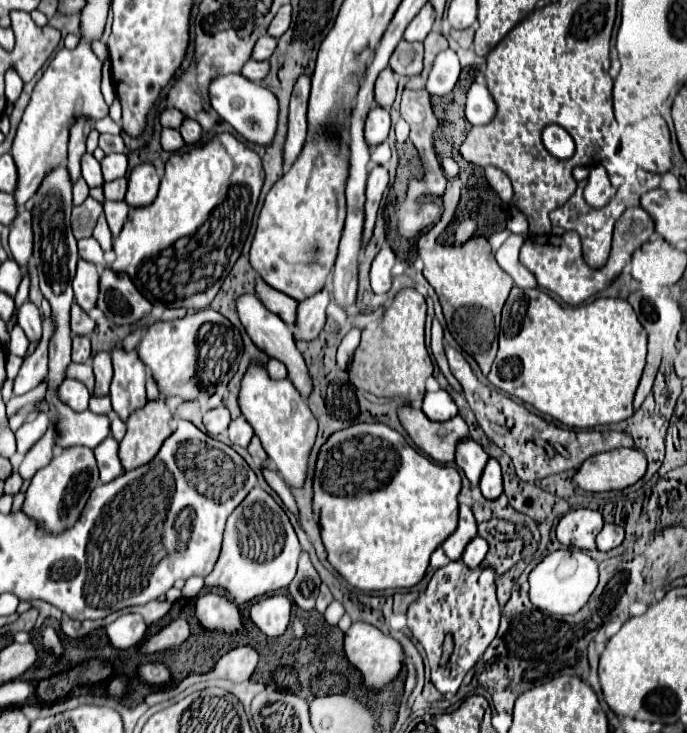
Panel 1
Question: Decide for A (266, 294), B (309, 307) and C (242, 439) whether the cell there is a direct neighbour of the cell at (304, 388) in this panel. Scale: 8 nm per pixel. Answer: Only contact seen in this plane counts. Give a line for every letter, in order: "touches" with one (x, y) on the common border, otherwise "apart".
A: touches (272, 312)
B: touches (292, 336)
C: apart

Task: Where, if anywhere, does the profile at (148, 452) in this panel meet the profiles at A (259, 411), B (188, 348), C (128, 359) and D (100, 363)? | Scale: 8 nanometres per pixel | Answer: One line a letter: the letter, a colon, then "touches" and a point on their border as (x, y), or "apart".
A: apart
B: touches (165, 396)
C: touches (135, 409)
D: apart

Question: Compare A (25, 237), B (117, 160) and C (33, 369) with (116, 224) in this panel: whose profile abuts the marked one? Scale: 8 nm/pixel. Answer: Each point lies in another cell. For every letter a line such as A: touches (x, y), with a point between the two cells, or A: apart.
A: apart
B: apart
C: apart

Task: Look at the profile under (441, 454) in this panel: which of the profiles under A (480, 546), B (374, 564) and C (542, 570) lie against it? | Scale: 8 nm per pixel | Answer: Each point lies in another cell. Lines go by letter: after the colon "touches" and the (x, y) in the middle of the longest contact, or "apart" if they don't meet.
A: apart
B: touches (430, 457)
C: apart

